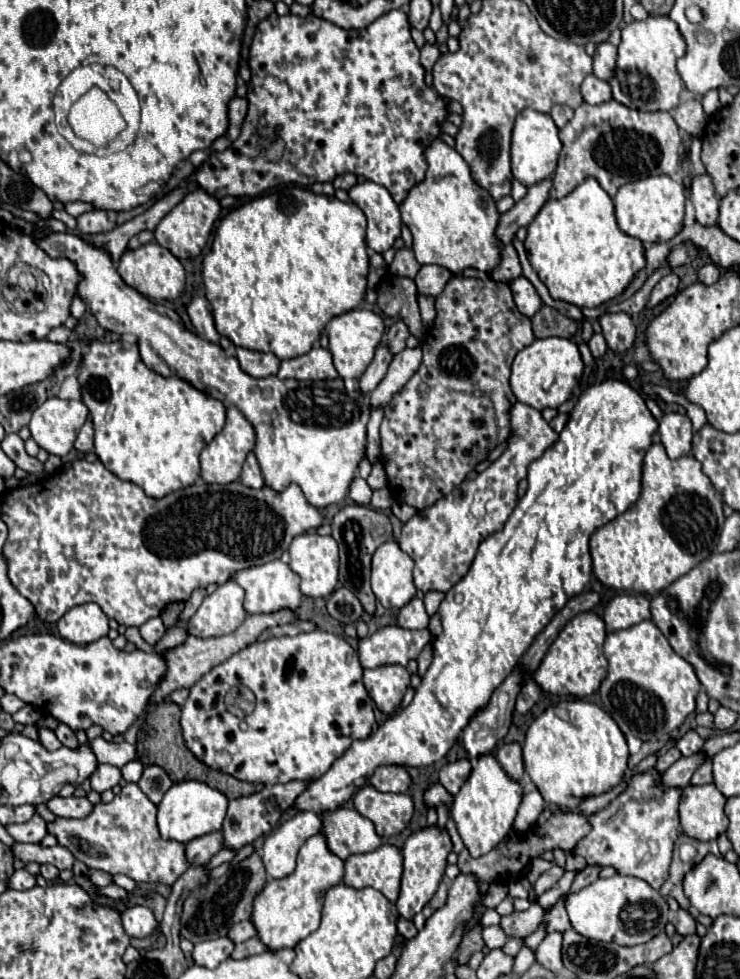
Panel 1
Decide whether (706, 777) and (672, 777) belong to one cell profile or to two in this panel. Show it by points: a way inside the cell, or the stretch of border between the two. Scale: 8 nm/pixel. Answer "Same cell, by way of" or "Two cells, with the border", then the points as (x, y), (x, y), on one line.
Two cells, with the border (691, 784), (690, 781), (692, 775), (694, 775), (694, 773), (698, 770), (698, 767), (701, 766), (701, 764), (706, 759)

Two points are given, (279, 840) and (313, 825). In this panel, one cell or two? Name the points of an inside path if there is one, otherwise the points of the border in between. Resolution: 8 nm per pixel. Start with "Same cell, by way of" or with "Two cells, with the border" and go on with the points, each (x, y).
Same cell, by way of (294, 828)

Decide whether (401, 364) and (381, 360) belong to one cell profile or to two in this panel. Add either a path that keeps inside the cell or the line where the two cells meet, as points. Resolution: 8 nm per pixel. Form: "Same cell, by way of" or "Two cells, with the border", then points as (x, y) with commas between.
Two cells, with the border (367, 396), (378, 387), (386, 376), (393, 356)

